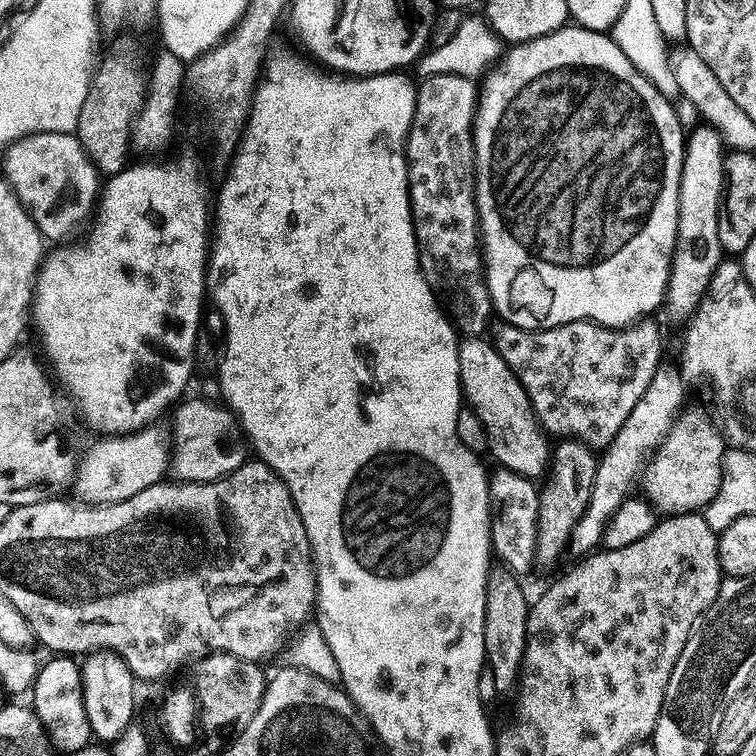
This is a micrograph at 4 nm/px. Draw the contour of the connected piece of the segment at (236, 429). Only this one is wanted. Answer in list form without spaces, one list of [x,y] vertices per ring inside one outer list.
[[[184,398],[175,405],[170,436],[170,472],[180,482],[205,484],[221,480],[246,462],[246,437],[231,411],[203,398]]]

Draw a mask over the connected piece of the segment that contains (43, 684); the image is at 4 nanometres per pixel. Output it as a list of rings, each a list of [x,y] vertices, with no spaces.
[[[54,656],[39,667],[30,690],[31,707],[48,735],[48,741],[57,752],[71,754],[87,747],[92,740],[92,727],[86,718],[79,663],[68,656]]]

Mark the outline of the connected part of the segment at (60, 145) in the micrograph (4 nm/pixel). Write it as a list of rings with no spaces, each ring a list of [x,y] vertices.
[[[37,131],[21,135],[13,139],[8,147],[3,149],[4,172],[3,179],[16,191],[16,197],[24,203],[25,208],[32,216],[41,237],[56,240],[64,236],[75,224],[80,223],[93,211],[98,199],[98,173],[88,155],[84,153],[83,146],[71,132]]]

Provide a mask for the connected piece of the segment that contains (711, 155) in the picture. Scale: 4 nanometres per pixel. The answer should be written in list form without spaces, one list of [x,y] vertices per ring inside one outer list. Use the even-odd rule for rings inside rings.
[[[701,126],[689,131],[684,145],[682,174],[678,182],[678,230],[676,249],[668,275],[668,288],[664,292],[663,307],[676,320],[691,321],[698,310],[710,278],[722,259],[718,242],[720,199],[724,197],[724,157],[726,145],[712,127]]]

